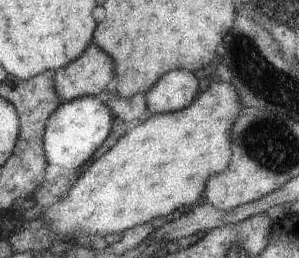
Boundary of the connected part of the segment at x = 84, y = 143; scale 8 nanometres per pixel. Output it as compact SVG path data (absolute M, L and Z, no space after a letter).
M84 95L61 102L46 119L42 147L47 163L61 168L76 170L90 159L90 155L102 144L110 133L114 115L96 96Z

